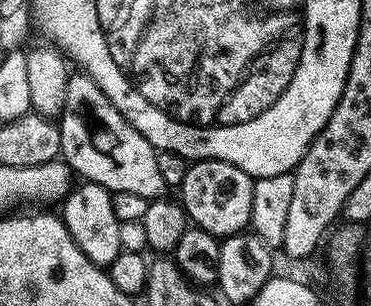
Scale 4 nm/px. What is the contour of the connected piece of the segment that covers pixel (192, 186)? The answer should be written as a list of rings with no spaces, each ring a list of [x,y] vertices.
[[[213,158],[196,160],[189,165],[186,176],[178,187],[179,201],[188,213],[191,225],[210,232],[218,239],[247,231],[251,220],[253,179],[242,168]]]

